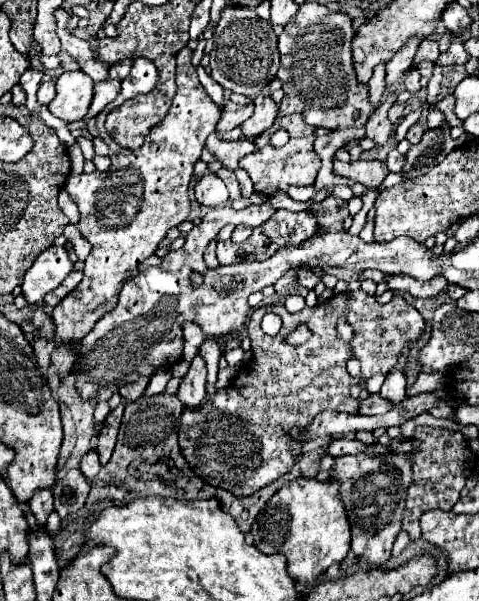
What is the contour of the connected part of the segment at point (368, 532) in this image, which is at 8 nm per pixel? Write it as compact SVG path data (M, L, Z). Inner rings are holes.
M387 454L387 456L339 456L335 458L335 480L341 484L341 500L347 508L351 524L351 550L373 566L383 566L389 556L397 534L401 532L401 518L405 510L407 488L411 486L413 472L409 454Z

